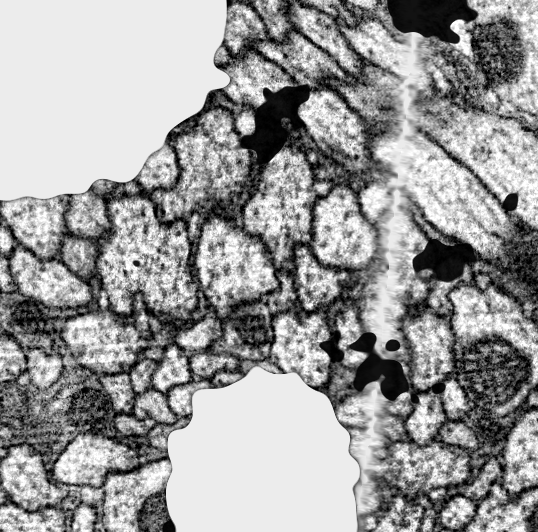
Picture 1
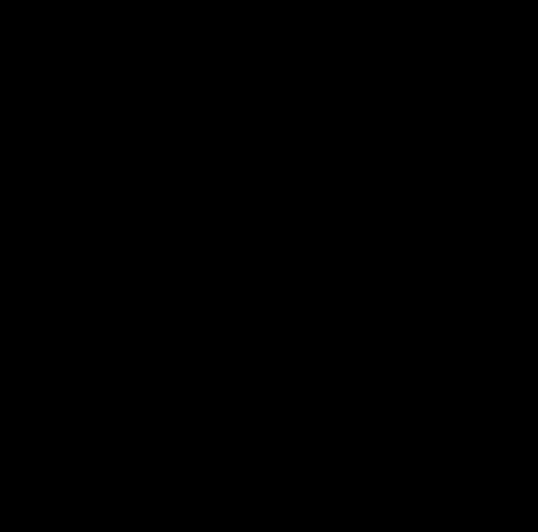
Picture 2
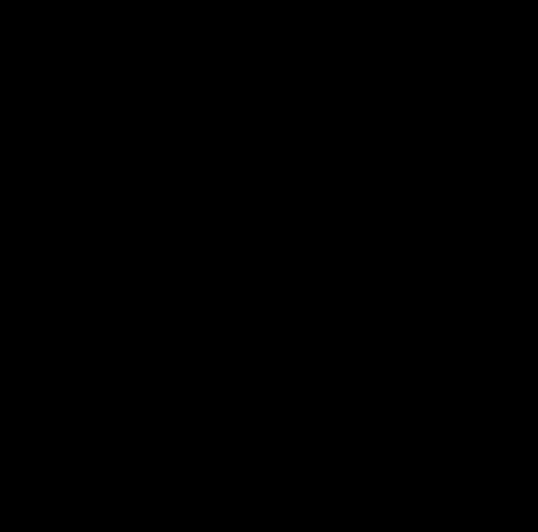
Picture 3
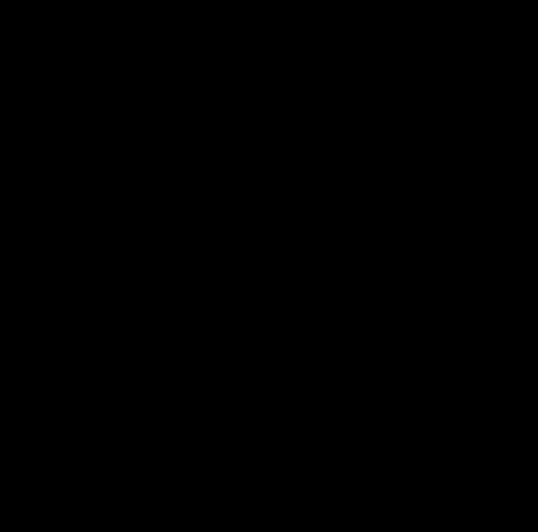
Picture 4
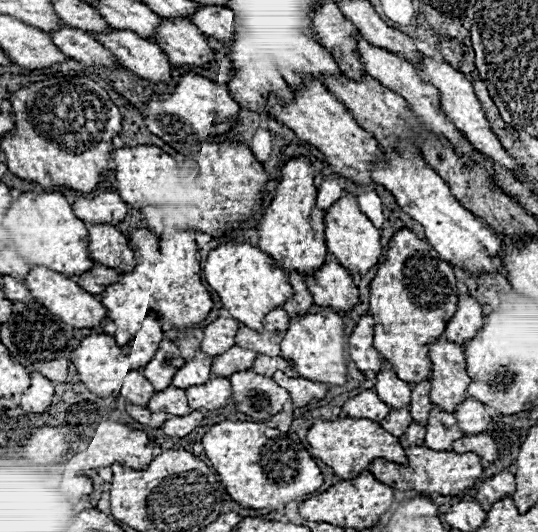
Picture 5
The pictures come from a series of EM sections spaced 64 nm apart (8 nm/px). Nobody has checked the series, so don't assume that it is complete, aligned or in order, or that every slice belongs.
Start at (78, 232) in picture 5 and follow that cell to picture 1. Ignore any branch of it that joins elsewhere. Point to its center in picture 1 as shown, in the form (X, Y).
(34, 206)

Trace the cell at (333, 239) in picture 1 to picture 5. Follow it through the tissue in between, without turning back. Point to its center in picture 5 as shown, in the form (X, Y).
(351, 238)

